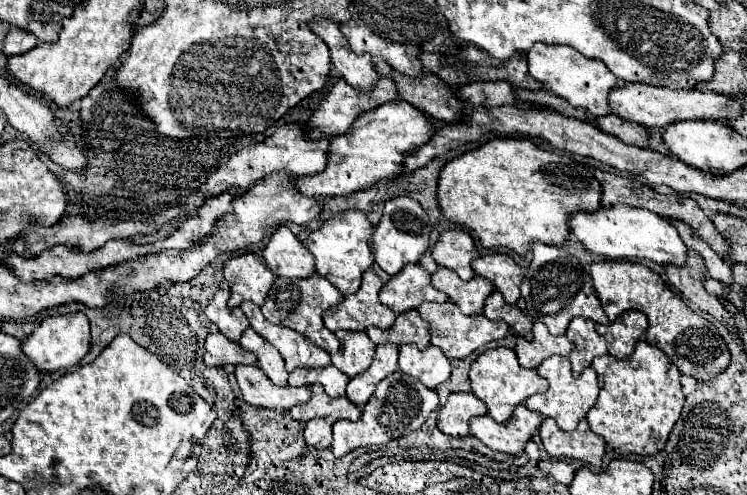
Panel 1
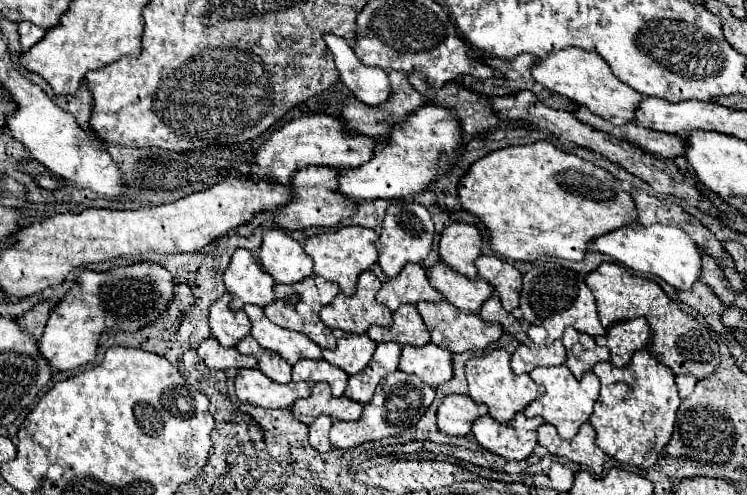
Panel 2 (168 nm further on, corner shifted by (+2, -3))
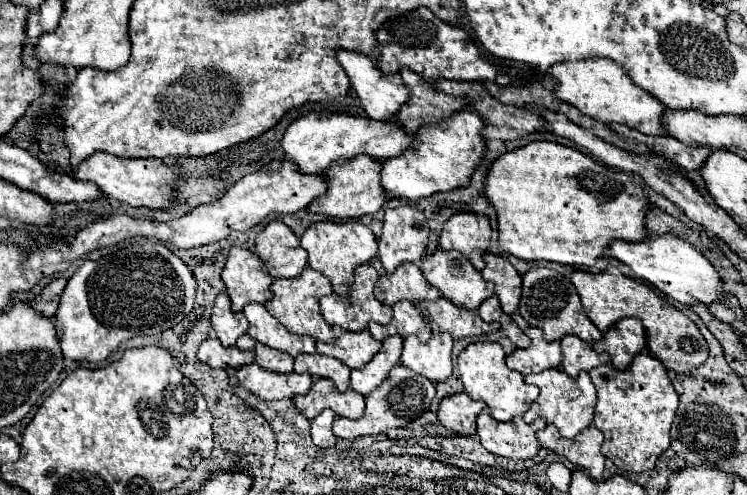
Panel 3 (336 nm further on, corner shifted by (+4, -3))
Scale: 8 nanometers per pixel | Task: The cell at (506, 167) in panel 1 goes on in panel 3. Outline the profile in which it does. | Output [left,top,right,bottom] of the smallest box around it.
[486,142,650,266]

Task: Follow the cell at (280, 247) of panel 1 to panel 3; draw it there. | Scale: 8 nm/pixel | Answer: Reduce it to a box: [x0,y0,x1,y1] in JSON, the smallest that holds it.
[254,220,306,278]

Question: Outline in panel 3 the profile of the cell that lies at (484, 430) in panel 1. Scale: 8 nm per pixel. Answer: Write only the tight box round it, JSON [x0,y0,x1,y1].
[478,412,540,460]

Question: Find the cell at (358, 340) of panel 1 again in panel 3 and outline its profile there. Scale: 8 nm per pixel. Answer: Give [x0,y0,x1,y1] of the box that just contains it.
[316,328,380,368]

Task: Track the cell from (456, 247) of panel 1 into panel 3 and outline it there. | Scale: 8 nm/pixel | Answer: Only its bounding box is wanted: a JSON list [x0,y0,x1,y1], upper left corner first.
[440,212,490,254]

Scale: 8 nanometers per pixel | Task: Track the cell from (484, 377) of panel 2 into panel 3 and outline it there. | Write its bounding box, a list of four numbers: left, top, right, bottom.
[456,342,538,422]

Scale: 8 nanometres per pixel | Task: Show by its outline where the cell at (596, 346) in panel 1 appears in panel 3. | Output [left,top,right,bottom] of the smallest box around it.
[560,336,610,378]

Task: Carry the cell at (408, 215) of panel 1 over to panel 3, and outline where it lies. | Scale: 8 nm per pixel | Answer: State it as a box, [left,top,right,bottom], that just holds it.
[378,206,428,274]

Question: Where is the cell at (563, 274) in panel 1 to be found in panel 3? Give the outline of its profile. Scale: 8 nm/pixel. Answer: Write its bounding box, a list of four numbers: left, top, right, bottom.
[520,268,602,344]

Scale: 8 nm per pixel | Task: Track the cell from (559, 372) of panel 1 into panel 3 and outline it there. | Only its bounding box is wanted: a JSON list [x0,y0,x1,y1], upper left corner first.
[522,368,596,438]

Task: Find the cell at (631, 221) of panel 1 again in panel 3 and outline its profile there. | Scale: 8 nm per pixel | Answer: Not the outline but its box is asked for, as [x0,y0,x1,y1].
[608,234,726,306]

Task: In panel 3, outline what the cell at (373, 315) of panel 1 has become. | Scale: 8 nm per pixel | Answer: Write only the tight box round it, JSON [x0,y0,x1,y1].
[320,264,392,332]

